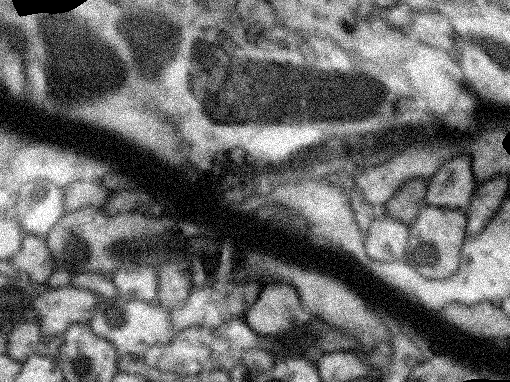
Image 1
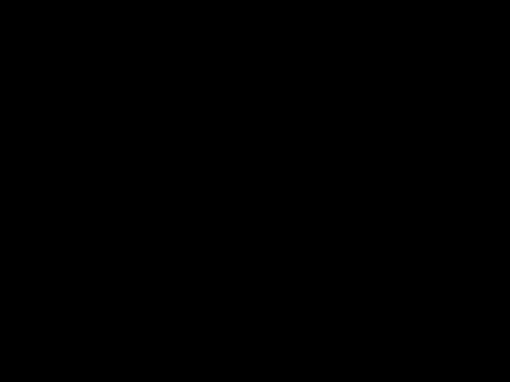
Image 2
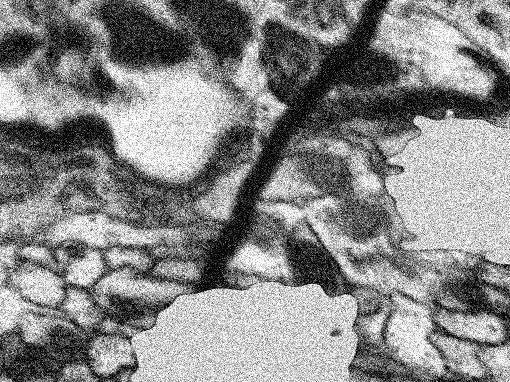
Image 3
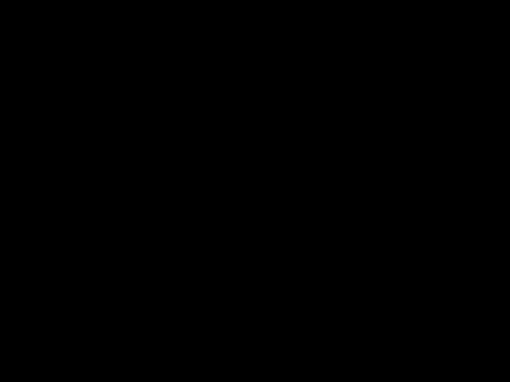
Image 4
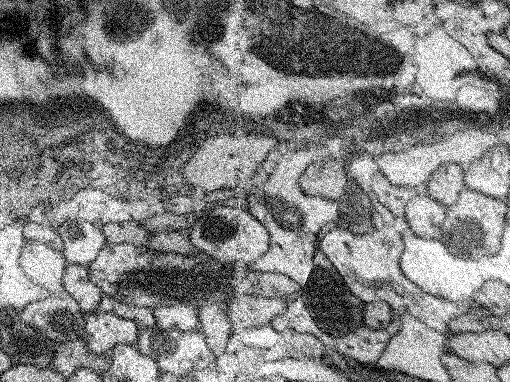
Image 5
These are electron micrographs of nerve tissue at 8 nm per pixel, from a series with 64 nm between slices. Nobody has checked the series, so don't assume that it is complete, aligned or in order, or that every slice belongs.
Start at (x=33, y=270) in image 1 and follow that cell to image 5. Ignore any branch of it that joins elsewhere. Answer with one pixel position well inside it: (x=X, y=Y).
(x=75, y=281)

